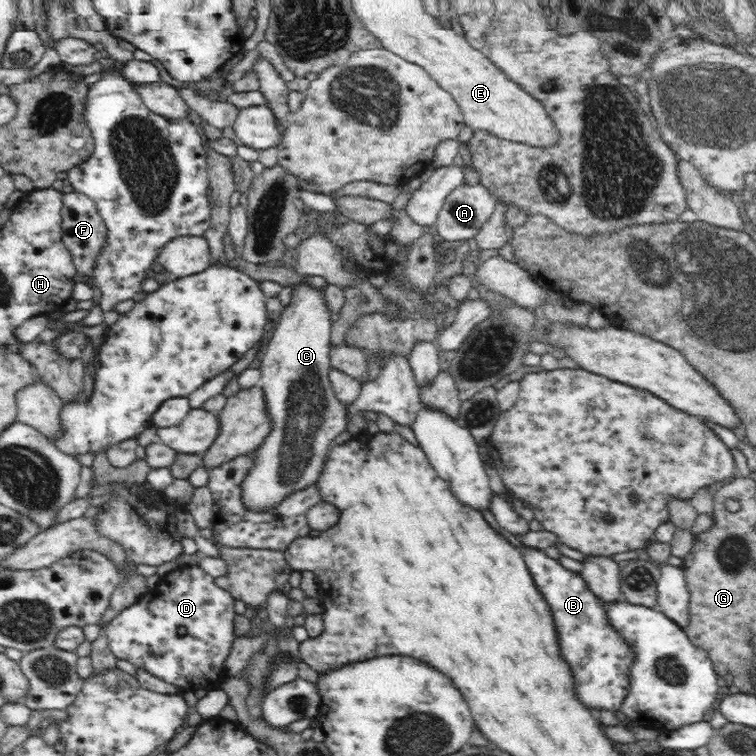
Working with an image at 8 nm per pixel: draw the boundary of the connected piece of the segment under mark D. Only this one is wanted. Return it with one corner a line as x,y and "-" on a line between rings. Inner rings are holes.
190,565
190,568
182,568
182,570
176,569
176,572
166,573
166,576
170,576
166,578
170,580
170,584
162,582
158,584
158,588
154,588
154,614
148,608
152,594
146,593
140,602
124,608
116,618
108,622
104,628
108,648
117,659
128,660
136,669
140,668
145,673
178,687
181,692
219,690
228,677
224,663
236,638
235,598
227,590
218,587
214,583
214,577
206,574
202,568
198,568
198,565

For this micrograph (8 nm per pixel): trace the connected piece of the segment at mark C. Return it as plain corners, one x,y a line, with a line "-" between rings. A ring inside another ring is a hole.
300,286
294,292
290,306
282,311
282,316
275,324
272,340
266,342
266,350
262,350
263,395
267,404
267,413
270,414
272,428
263,444
254,450
254,468
248,472
242,484
242,501
244,506
252,506
252,510
264,510
264,506
276,506
284,494
292,494
292,490
304,490
310,486
323,473
324,463
327,458
332,440
344,430
346,432
346,404
340,402
334,394
334,389
329,381
331,362
329,359
330,335
332,321
330,311
324,304
322,294
316,288

